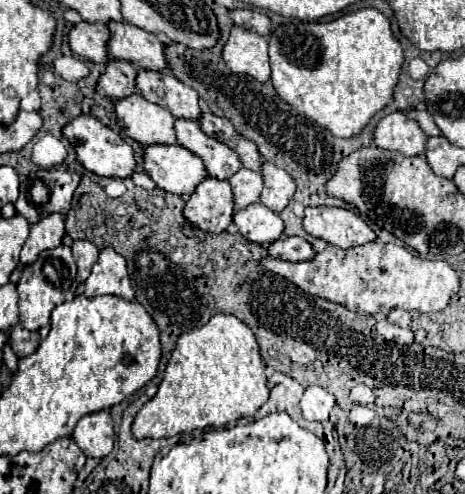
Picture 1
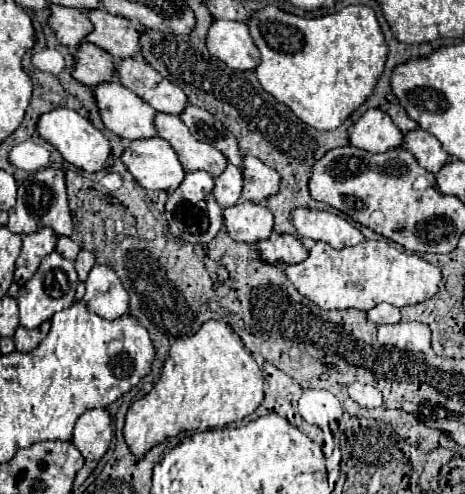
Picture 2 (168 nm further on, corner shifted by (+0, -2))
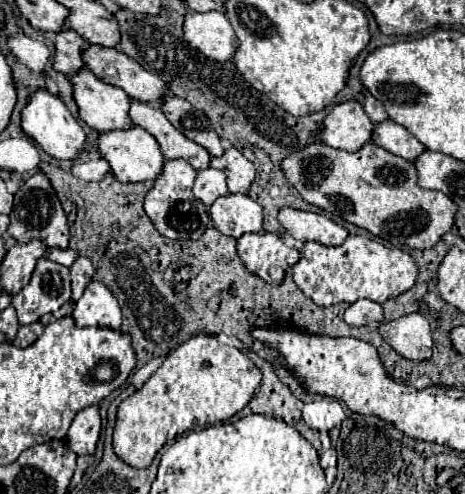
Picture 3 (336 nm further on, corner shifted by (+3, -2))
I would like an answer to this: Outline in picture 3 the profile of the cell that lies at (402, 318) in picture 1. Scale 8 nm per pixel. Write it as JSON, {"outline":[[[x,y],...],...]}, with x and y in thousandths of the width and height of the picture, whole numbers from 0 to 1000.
{"outline":[[[768,607],[742,628],[742,652],[755,660],[789,660],[789,652],[819,652],[824,623],[798,607]]]}

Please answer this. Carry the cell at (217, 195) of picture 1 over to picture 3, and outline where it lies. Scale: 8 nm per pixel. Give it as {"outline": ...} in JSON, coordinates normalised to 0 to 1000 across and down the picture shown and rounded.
{"outline":[[[355,324],[346,356],[338,356],[329,381],[312,397],[308,409],[312,433],[320,437],[320,445],[329,445],[329,457],[368,486],[385,486],[385,482],[428,486],[449,453],[449,421],[428,405],[419,405],[411,389],[419,356],[424,344],[402,324]]]}

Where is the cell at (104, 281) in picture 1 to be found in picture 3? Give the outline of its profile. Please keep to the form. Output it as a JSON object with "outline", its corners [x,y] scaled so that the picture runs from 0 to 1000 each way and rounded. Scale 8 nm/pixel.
{"outline":[[[191,571],[183,583],[183,595],[161,615],[157,652],[174,664],[183,660],[217,660],[256,668],[260,660],[260,623],[247,607],[247,599],[217,575],[217,571]]]}

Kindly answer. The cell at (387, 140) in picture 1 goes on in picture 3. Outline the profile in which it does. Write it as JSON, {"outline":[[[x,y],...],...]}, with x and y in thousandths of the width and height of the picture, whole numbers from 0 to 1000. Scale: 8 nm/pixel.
{"outline":[[[751,202],[712,219],[695,243],[695,259],[677,275],[712,300],[763,308],[798,283],[802,247],[768,202]]]}

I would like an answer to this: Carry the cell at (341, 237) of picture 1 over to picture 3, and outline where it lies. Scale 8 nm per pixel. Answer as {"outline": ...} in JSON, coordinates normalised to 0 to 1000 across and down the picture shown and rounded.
{"outline":[[[613,417],[600,425],[596,441],[600,441],[604,457],[634,486],[647,486],[647,490],[677,486],[699,498],[733,498],[738,486],[751,478],[751,470],[738,457],[720,453],[716,445],[708,445],[695,433],[652,429],[652,425],[634,425],[634,421]]]}

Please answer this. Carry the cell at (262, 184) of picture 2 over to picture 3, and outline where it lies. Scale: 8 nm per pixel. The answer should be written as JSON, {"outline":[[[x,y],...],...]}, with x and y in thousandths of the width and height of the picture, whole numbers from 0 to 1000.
{"outline":[[[488,300],[480,316],[454,320],[454,340],[471,340],[488,352],[488,377],[501,393],[531,393],[548,360],[548,336],[510,300]]]}

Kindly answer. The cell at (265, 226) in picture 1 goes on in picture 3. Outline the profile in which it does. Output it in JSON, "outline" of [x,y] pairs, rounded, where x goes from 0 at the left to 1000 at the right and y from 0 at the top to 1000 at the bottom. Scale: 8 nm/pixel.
{"outline":[[[527,393],[471,397],[449,421],[449,437],[484,478],[514,482],[527,470],[566,466],[566,421]]]}

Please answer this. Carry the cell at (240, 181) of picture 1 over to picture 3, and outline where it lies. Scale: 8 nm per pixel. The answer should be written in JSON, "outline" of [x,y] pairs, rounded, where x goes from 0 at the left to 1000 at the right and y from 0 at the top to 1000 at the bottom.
{"outline":[[[441,340],[424,348],[419,372],[415,372],[415,397],[432,405],[441,417],[454,417],[471,397],[484,397],[488,372],[484,372],[484,348],[462,340]]]}

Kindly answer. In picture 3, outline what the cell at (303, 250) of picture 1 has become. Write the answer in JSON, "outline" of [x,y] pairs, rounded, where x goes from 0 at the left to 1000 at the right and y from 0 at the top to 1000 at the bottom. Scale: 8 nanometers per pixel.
{"outline":[[[527,474],[510,482],[510,514],[535,551],[566,563],[574,575],[596,579],[609,571],[613,551],[639,534],[647,514],[609,494],[596,474]]]}

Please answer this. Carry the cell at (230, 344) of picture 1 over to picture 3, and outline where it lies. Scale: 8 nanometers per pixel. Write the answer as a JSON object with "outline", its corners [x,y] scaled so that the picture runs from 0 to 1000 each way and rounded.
{"outline":[[[419,676],[402,692],[381,700],[372,713],[363,713],[355,733],[325,757],[325,765],[290,798],[282,798],[256,818],[252,854],[243,870],[243,915],[252,927],[260,927],[286,947],[316,947],[355,895],[381,887],[402,870],[419,870],[424,862],[445,866],[462,854],[492,850],[501,838],[523,830],[544,806],[557,773],[557,745],[523,713],[467,692],[449,676]]]}

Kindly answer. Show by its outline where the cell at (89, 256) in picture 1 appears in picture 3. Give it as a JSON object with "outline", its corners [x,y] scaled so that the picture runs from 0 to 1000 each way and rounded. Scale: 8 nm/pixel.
{"outline":[[[170,518],[170,522],[157,530],[157,538],[153,538],[153,571],[157,571],[153,607],[157,607],[157,611],[166,611],[166,607],[178,599],[183,579],[196,571],[200,555],[204,555],[204,543],[200,543],[200,534],[196,534],[191,522]]]}

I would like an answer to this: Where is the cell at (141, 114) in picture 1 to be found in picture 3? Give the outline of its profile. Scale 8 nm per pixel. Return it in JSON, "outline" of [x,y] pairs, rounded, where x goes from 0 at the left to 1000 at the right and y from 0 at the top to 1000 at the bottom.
{"outline":[[[174,138],[148,158],[170,239],[209,267],[282,259],[277,194],[239,170],[217,166],[191,138]]]}

